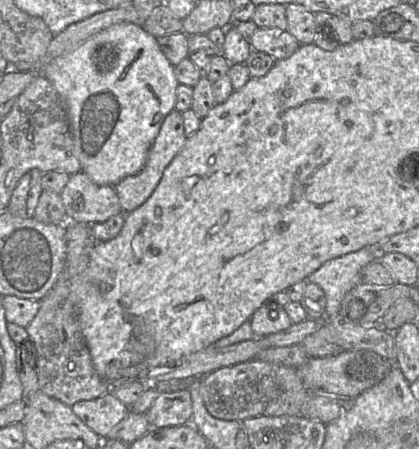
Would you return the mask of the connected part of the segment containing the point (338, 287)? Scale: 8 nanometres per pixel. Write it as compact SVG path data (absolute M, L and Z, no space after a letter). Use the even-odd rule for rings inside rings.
M363 247L327 260L309 276L308 281L318 284L325 292L325 317L339 313L344 296L362 281L363 268L378 255L375 247Z

